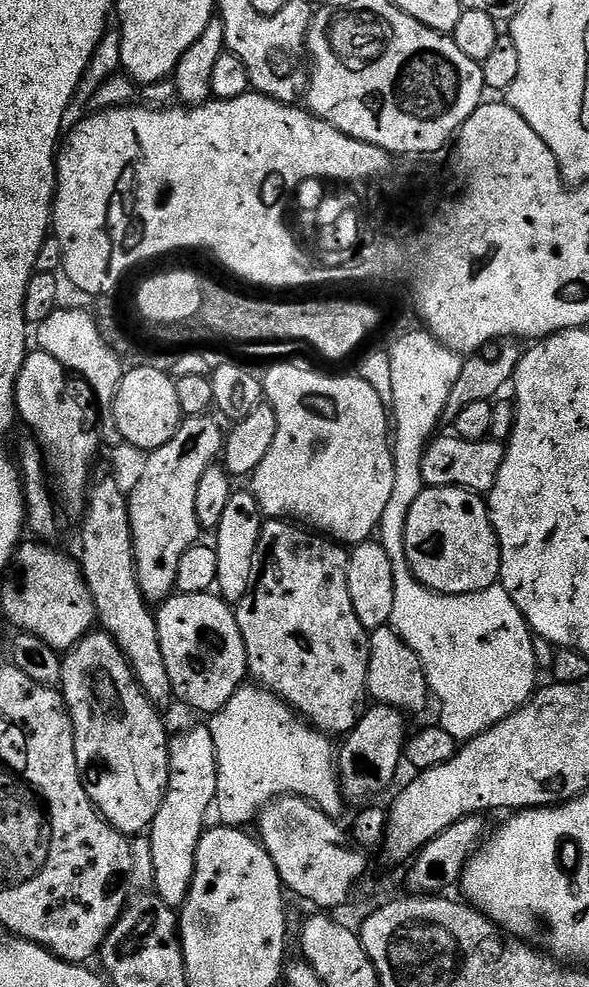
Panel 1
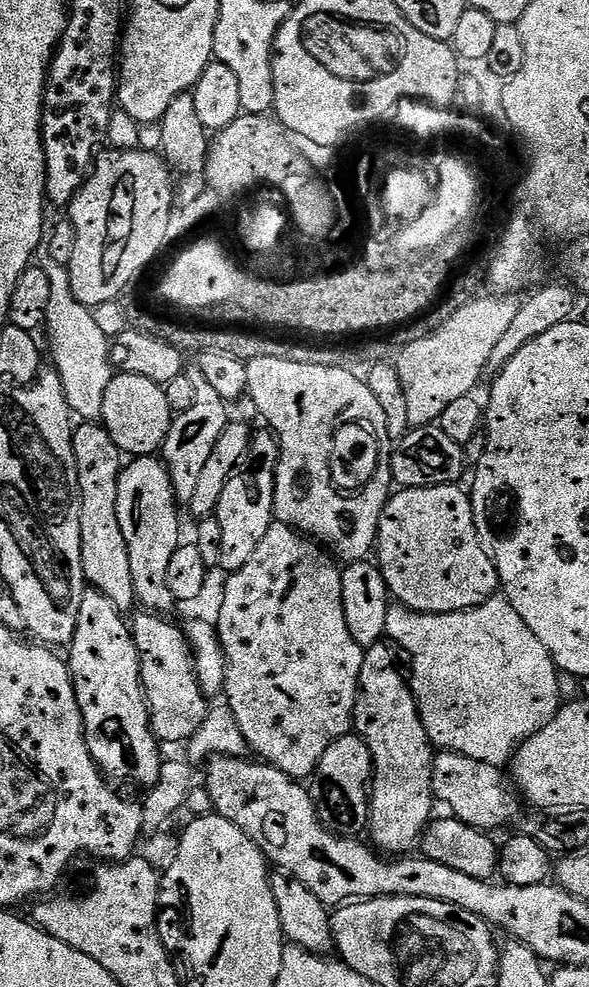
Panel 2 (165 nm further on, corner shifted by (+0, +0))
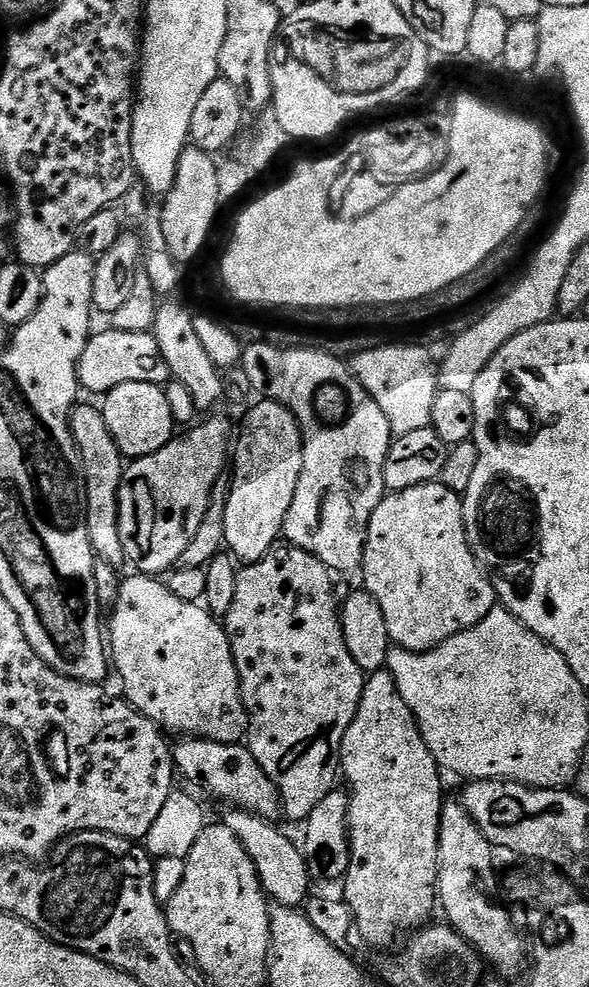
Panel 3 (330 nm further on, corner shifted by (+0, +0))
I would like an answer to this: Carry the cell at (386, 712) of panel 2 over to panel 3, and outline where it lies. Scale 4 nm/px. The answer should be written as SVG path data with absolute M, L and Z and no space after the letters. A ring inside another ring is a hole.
M387 670L373 672L365 679L362 690L362 702L358 706L358 714L354 714L354 722L350 722L350 730L346 730L346 738L342 738L340 747L340 770L343 779L348 779L348 845L352 861L348 867L348 872L342 878L344 893L342 899L352 911L355 931L360 932L360 936L368 944L373 944L376 948L388 948L396 940L399 932L403 934L411 933L421 926L427 925L433 919L432 911L438 908L438 893L436 891L436 867L438 866L438 830L440 829L440 815L446 803L444 797L444 784L440 781L442 769L437 764L434 754L430 754L430 746L422 738L422 734L416 725L414 714L410 706L406 706L406 698L398 694L398 686L394 678Z

